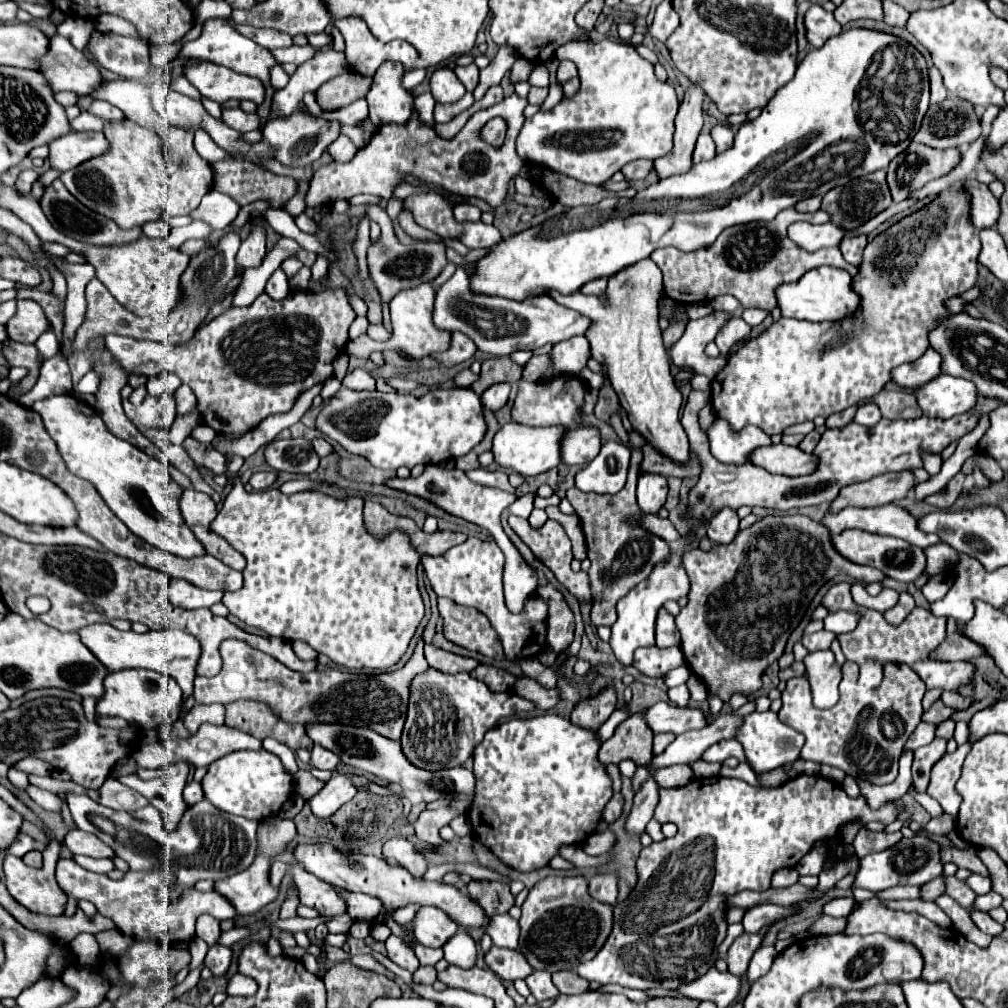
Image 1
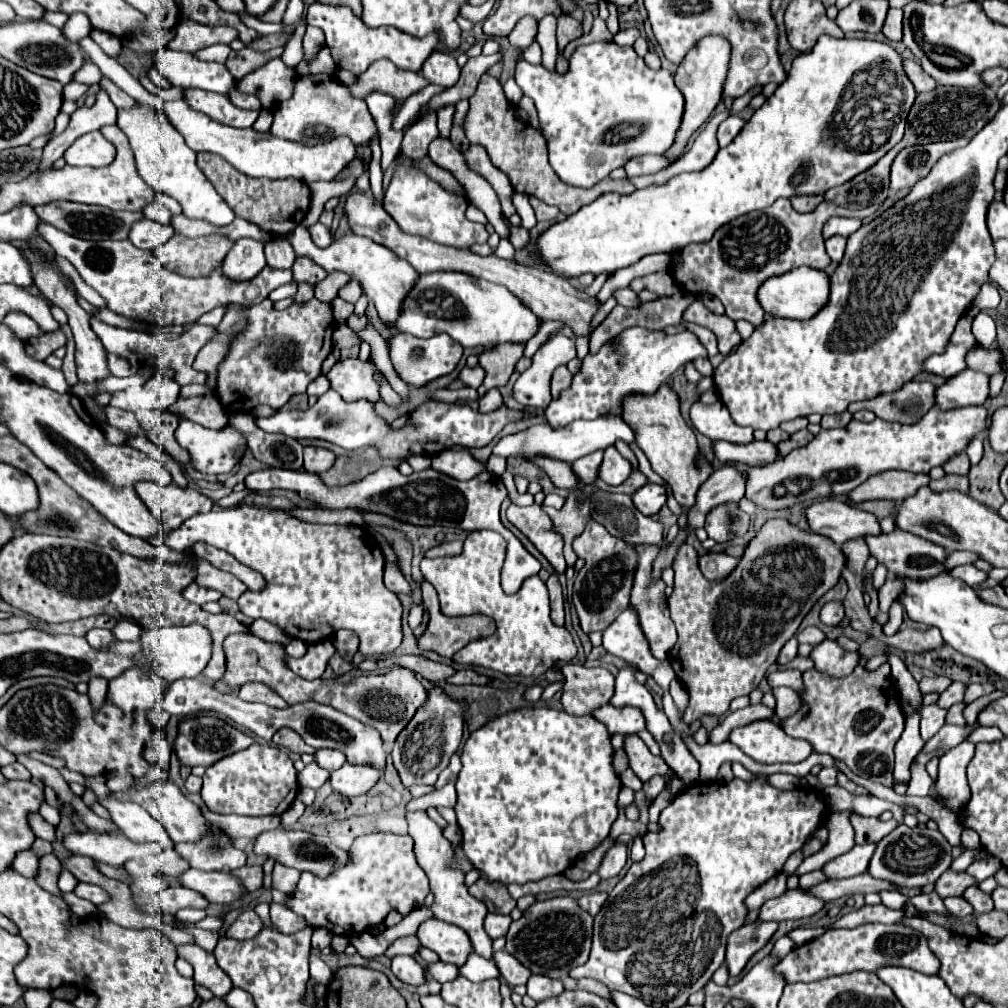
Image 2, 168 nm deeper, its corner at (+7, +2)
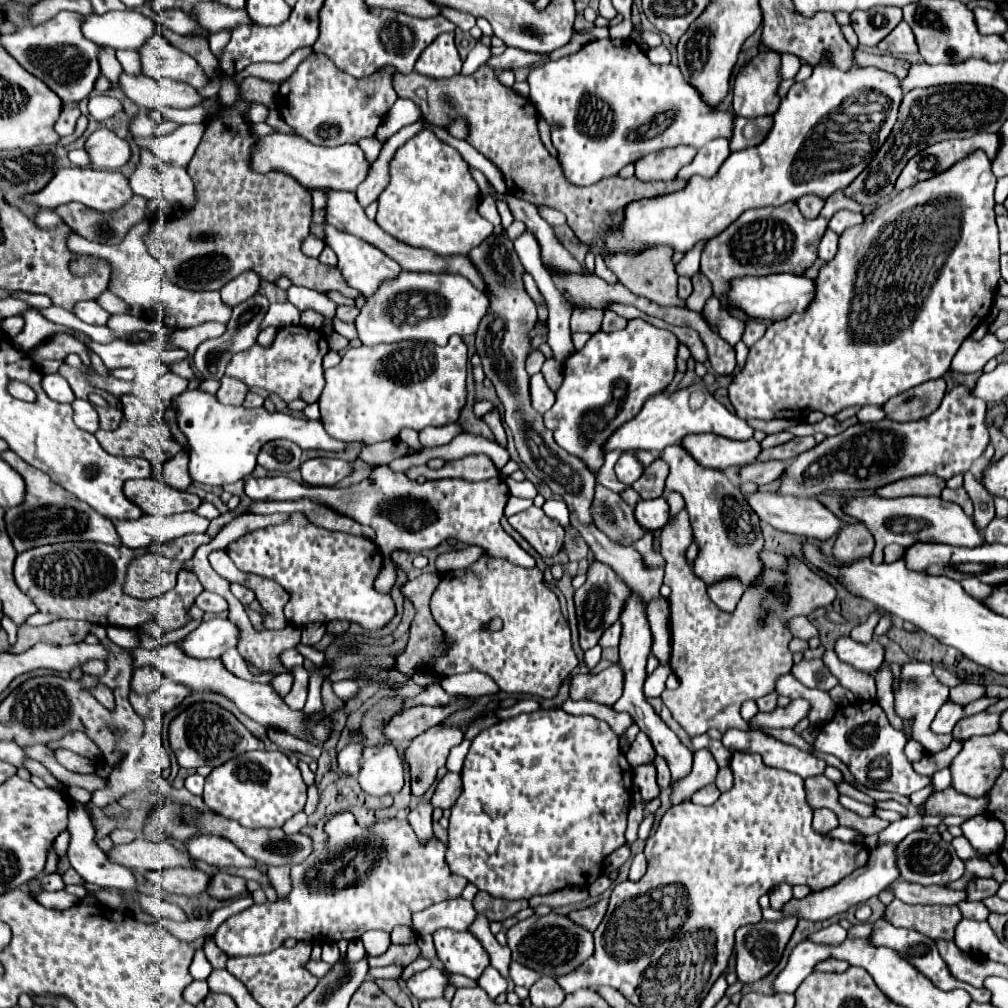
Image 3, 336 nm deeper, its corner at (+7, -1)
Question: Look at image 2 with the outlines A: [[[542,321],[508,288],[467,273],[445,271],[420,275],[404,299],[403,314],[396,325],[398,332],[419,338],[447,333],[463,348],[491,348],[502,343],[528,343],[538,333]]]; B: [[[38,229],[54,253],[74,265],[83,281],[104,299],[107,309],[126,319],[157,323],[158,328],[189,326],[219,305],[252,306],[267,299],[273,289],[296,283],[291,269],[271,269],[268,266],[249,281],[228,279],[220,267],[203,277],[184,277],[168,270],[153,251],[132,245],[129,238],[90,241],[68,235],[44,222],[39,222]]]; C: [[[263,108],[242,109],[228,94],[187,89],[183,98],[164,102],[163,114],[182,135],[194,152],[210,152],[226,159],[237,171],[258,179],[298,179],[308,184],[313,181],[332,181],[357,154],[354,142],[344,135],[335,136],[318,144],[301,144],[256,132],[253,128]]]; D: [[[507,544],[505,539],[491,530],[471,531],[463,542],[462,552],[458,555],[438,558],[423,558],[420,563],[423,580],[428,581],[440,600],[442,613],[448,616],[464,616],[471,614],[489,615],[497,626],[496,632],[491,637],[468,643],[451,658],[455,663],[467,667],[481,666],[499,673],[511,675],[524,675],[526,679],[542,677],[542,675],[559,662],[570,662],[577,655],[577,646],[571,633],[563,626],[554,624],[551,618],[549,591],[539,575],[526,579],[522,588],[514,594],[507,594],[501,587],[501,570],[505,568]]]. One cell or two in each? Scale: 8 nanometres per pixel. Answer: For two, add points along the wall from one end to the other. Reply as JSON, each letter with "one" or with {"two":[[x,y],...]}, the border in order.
{"A":"one","B":"one","C":{"two":[[183,98],[197,110],[202,110],[220,122],[239,128],[252,128]]},"D":"one"}

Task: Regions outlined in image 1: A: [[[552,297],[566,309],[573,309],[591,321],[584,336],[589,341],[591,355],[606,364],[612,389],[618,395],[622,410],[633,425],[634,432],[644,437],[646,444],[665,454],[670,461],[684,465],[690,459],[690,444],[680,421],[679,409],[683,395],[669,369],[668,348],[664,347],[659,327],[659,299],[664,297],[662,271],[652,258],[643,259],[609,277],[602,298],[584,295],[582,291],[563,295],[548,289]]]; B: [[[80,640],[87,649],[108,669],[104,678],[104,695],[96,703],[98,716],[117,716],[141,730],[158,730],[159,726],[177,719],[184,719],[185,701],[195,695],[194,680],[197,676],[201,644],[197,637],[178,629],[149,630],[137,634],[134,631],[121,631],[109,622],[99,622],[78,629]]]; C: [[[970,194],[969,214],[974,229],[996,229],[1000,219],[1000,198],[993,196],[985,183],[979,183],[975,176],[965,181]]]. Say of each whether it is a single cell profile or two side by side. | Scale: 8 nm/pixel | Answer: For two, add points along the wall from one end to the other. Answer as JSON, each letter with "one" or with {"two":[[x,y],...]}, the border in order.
{"A":"one","B":{"two":[[108,672],[124,668],[147,668],[167,674],[181,690],[178,718]]},"C":"one"}

